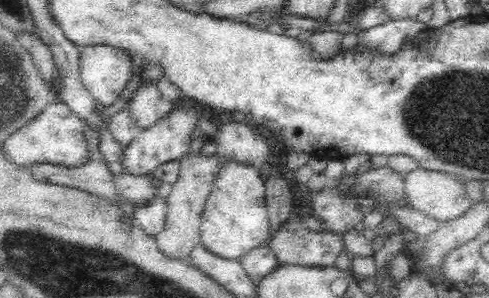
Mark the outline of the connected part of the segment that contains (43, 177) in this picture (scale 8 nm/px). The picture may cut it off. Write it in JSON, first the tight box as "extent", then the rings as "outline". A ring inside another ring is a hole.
{"extent":[30,159,133,216],"outline":[[[103,159],[89,160],[78,165],[67,163],[39,163],[30,167],[33,176],[38,181],[68,186],[69,188],[81,189],[101,198],[109,198],[118,204],[123,212],[130,216],[133,207],[119,204],[110,185],[110,171]]]}

